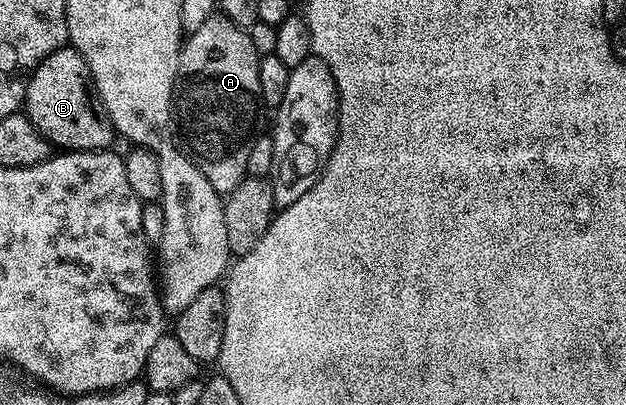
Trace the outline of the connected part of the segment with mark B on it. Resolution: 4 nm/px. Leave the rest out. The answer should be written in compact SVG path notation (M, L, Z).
M71 45L51 53L51 57L44 59L34 69L25 90L23 111L37 132L49 140L54 148L65 151L103 151L114 146L113 123L106 115L105 108L95 102L87 65Z

